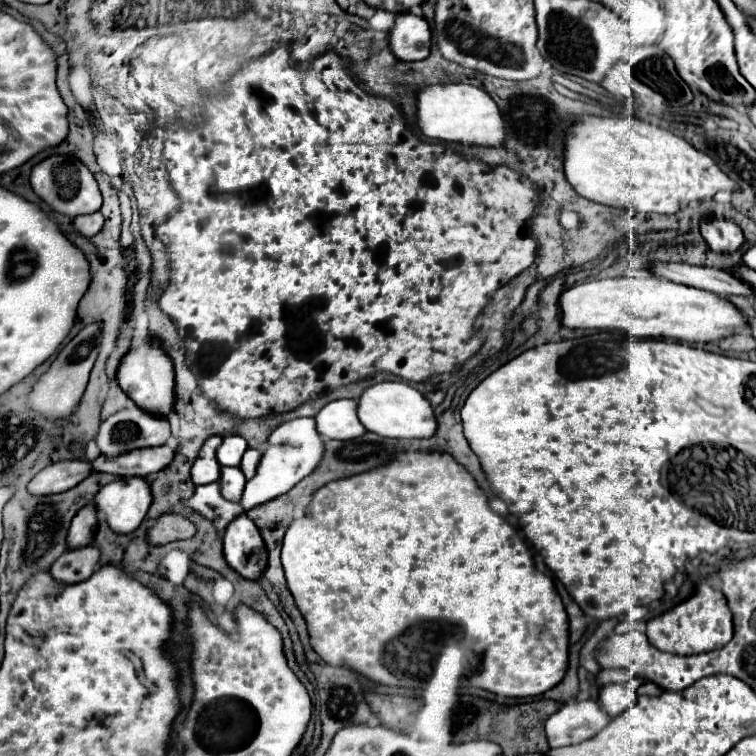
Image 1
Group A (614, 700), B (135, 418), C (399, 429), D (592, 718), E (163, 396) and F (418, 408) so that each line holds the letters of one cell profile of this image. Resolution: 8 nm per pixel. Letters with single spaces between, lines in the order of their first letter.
A
B
C F
D
E

